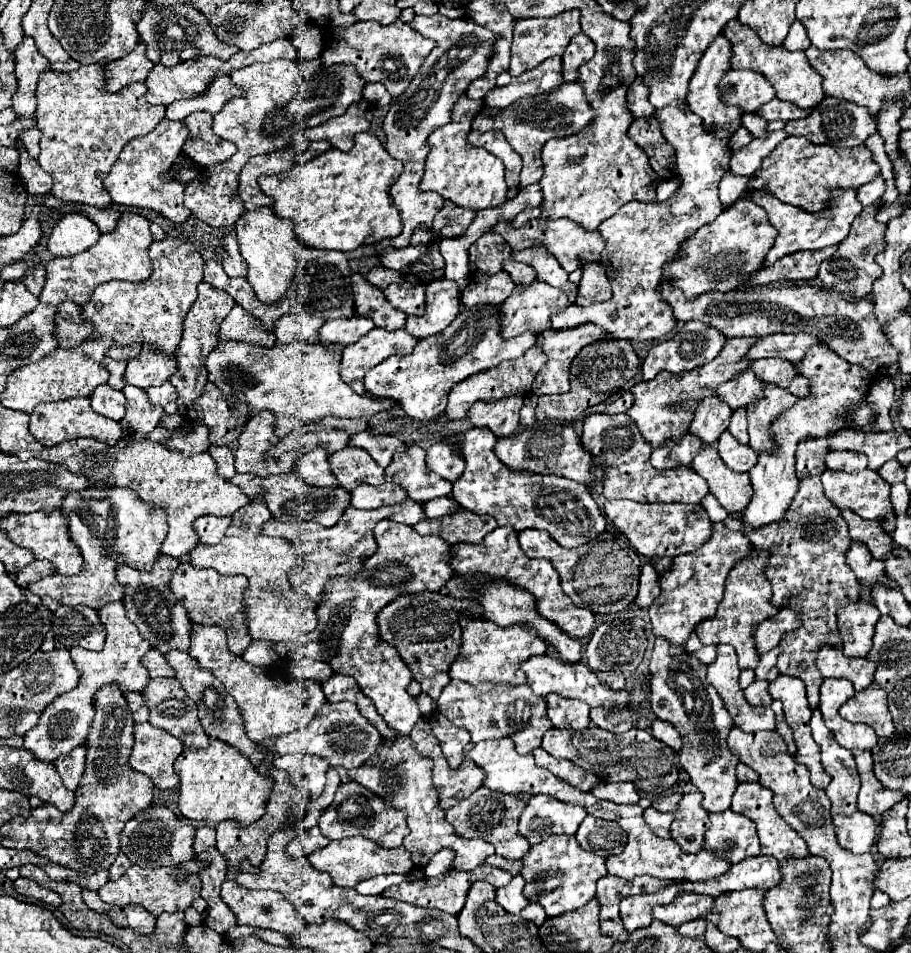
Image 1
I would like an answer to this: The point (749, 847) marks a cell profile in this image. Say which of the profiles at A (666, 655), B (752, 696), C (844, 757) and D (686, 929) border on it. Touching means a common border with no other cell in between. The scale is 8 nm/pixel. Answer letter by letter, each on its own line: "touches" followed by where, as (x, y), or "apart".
A: touches (719, 811)
B: apart
C: apart
D: apart

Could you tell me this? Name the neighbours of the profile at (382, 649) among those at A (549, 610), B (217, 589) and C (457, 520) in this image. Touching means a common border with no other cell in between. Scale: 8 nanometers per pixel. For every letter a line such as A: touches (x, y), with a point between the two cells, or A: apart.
A: touches (450, 560)
B: apart
C: touches (431, 534)

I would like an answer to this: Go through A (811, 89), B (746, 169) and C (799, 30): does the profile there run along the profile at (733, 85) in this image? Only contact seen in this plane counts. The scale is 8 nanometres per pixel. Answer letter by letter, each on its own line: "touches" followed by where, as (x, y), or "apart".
A: touches (758, 73)
B: apart
C: apart

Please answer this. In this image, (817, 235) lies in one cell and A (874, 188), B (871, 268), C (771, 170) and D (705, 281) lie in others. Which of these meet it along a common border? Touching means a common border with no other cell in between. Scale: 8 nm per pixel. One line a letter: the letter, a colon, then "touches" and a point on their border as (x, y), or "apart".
A: touches (859, 200)
B: touches (850, 226)
C: touches (801, 206)
D: touches (769, 222)

